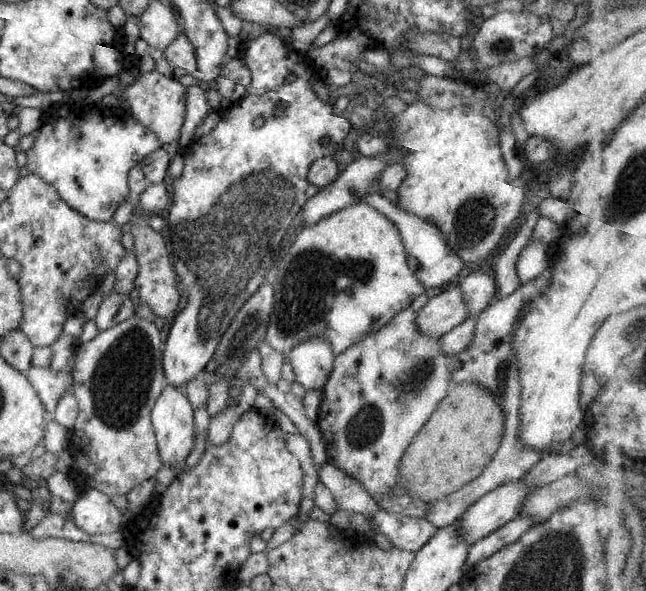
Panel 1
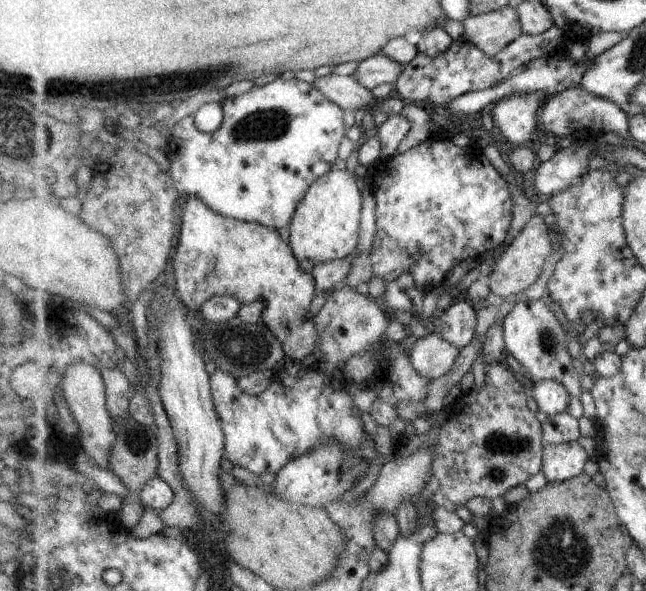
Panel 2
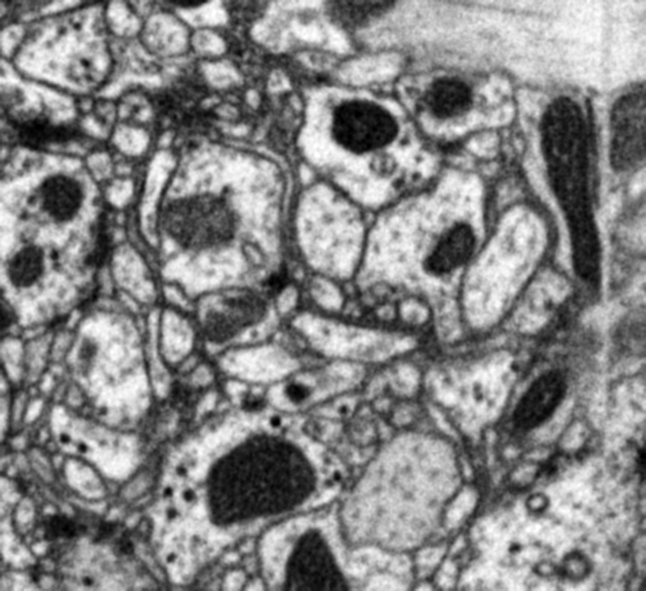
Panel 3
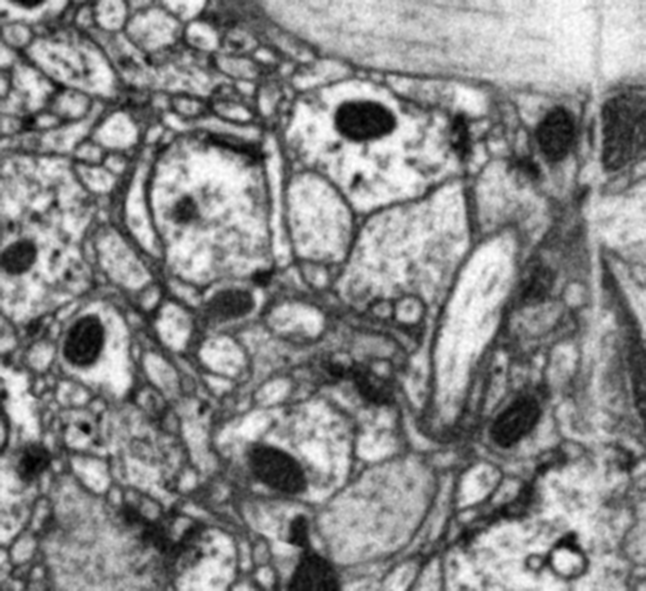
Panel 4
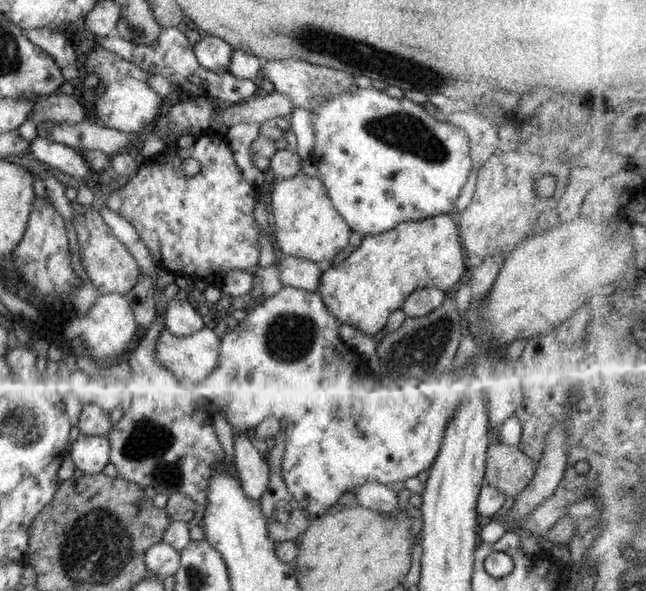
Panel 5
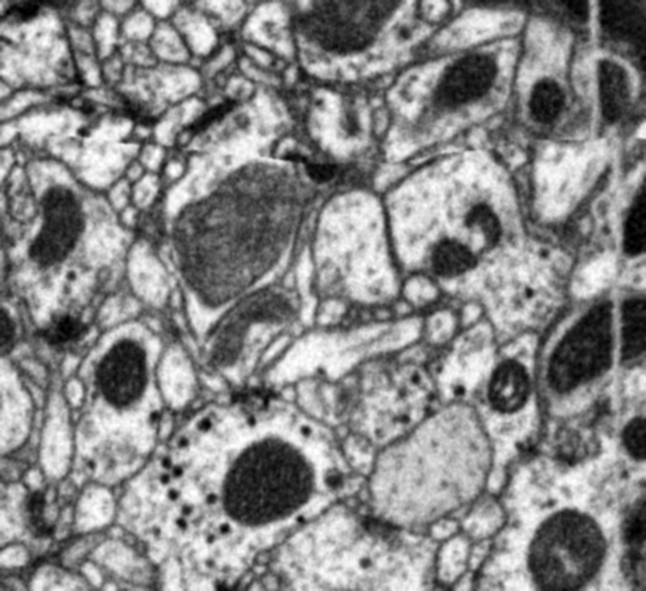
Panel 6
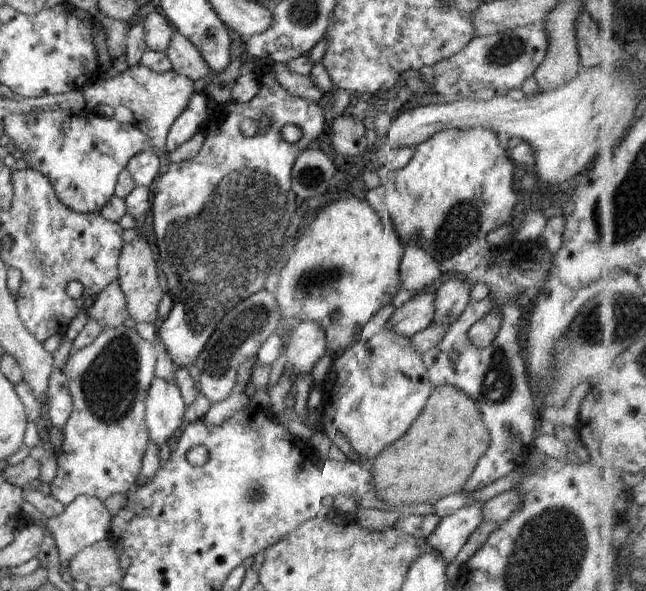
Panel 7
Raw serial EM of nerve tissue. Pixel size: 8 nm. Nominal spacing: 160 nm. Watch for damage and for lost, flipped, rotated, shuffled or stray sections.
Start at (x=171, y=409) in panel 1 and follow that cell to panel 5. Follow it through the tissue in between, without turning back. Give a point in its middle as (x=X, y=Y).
(x=181, y=319)

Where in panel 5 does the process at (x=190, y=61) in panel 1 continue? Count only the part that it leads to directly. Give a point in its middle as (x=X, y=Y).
(x=136, y=24)

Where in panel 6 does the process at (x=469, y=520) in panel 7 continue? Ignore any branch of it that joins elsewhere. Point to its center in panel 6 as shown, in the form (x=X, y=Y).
(x=451, y=558)

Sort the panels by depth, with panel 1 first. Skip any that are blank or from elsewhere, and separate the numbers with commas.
1, 7, 6, 3, 4, 2, 5

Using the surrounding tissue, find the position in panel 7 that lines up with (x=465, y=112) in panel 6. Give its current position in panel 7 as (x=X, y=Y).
(x=477, y=105)

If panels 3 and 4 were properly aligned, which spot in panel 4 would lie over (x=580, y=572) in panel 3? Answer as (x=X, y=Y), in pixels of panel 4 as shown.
(x=572, y=568)

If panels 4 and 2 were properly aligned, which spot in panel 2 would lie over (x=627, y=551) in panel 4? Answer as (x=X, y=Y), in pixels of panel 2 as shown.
(x=10, y=555)

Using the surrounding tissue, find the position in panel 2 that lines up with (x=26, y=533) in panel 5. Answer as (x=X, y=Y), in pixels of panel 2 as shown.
(x=626, y=533)

